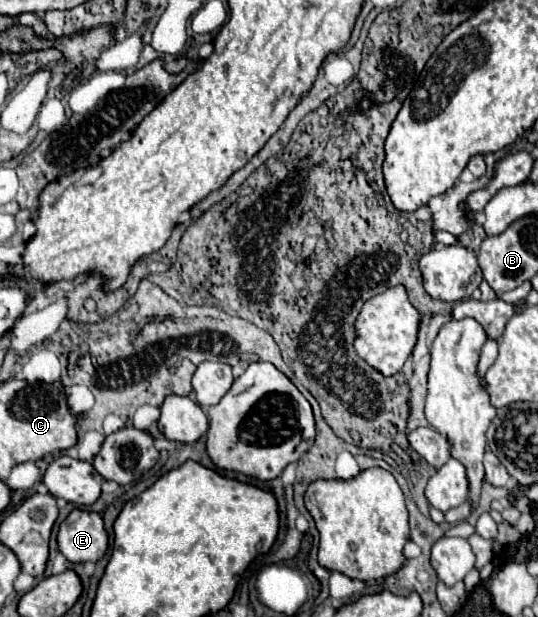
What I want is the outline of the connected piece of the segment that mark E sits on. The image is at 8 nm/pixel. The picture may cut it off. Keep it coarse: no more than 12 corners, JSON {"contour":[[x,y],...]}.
{"contour":[[73,509],[57,535],[71,563],[101,559],[109,549],[103,517]]}

